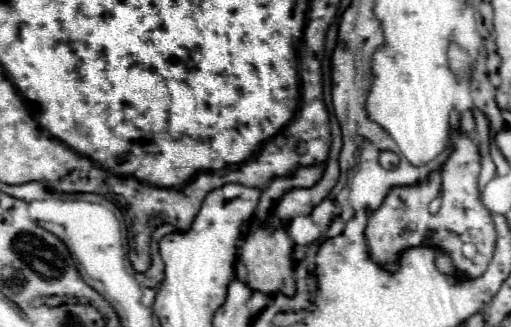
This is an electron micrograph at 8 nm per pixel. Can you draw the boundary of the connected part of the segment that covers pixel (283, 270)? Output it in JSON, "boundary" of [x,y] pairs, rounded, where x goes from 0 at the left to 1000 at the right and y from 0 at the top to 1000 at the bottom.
{"boundary":[[[509,691],[501,703],[493,703],[489,716],[481,716],[474,758],[470,758],[470,789],[481,807],[485,826],[485,856],[481,869],[493,887],[517,893],[517,899],[540,899],[540,893],[556,893],[564,905],[575,899],[575,813],[571,813],[571,752],[575,740],[564,728],[560,703],[536,697],[536,709],[524,709],[521,691]]]}

